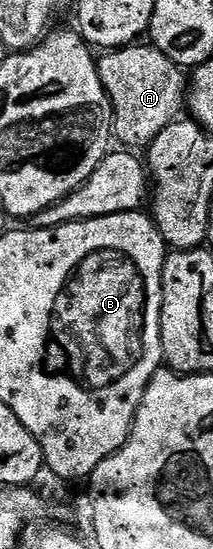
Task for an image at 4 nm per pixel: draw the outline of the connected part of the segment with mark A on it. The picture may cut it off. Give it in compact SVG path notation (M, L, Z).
M153 45L142 46L110 49L103 54L106 55L103 59L97 60L98 76L110 99L112 135L126 149L149 148L152 140L179 118L178 110L181 107L183 110L188 95L188 79L183 68L164 57Z

